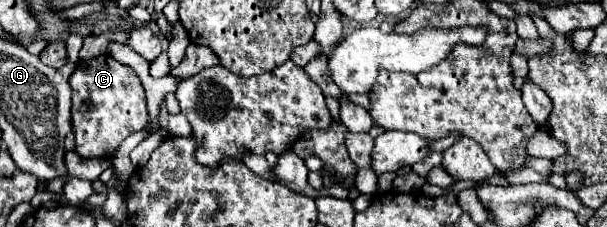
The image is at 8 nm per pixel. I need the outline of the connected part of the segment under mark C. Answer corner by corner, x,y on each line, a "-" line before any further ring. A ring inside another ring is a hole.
107,54
91,60
81,60
69,78
69,86
73,90
71,124
77,144
75,152
81,158
109,158
127,136
143,130
147,122
145,90
139,76
129,66

